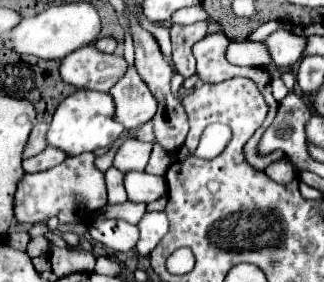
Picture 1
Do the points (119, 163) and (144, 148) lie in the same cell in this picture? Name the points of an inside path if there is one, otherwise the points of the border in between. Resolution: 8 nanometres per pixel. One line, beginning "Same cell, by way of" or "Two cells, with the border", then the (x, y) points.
Same cell, by way of (131, 160)

